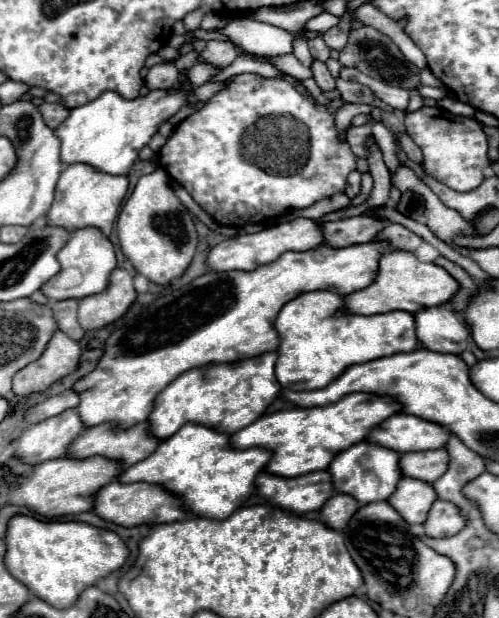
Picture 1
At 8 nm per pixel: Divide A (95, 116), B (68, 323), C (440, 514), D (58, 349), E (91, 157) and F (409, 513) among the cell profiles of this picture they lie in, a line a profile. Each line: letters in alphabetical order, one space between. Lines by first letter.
A E
B
C
D
F

